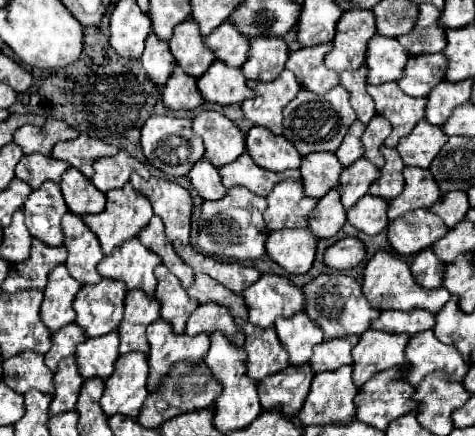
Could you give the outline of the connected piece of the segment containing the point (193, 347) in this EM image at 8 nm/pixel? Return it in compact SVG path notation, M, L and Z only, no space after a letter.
M157 319L147 327L147 341L151 345L147 377L149 393L155 393L159 389L161 381L177 363L199 365L205 357L205 351L209 351L207 335L173 335L173 331L169 331L169 323L163 319Z

